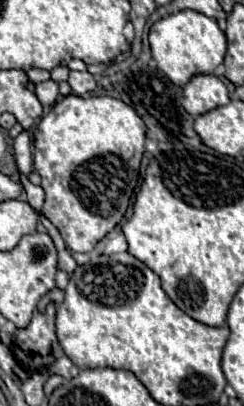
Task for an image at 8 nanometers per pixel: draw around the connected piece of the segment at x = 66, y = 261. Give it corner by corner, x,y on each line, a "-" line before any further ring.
42,219
42,223
44,223
44,227
48,229
48,233
50,233
50,237
52,237
54,245
56,245
56,249
58,249
58,257
60,257
58,267
60,267
62,271
66,271
66,273
72,273
72,271
76,269
76,261
72,259
72,255
70,255
70,251
66,249
66,245
64,245
62,237
58,235
58,229
56,229
54,225
50,225
50,221
48,221
48,219

